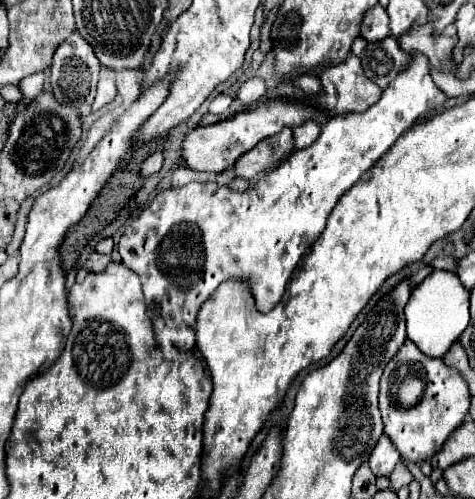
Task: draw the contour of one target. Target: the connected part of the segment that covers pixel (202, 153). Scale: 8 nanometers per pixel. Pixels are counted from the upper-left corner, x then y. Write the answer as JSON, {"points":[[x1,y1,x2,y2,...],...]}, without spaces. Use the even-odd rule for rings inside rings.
{"points":[[277,100,277,102,263,102,251,112,241,112,229,120,209,124,209,126,197,126,191,132,185,134,181,142,181,162,183,166,197,170,197,172,223,172,227,168,233,168,235,160,251,150,257,142,263,138,281,132,285,126,299,126,305,120,317,120,323,122,325,116,317,112,317,108,307,106,303,102,289,102,289,100]]}

